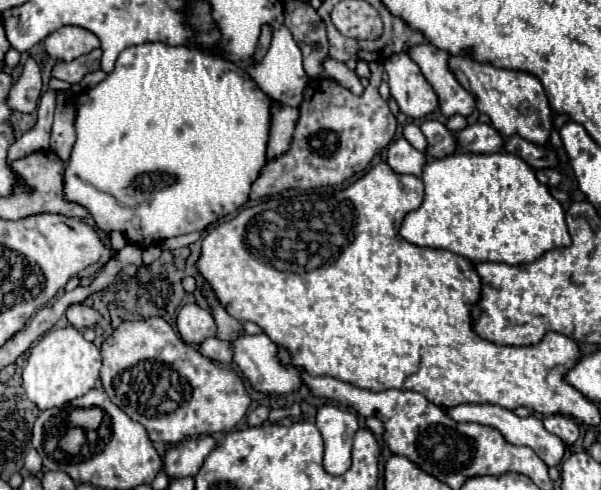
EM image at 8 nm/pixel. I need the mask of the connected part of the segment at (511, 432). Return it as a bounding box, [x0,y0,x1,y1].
[447,403,565,465]

